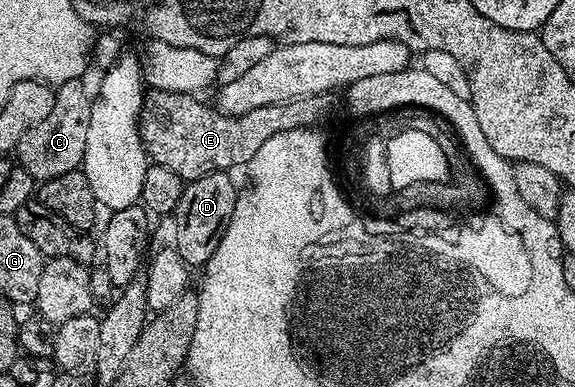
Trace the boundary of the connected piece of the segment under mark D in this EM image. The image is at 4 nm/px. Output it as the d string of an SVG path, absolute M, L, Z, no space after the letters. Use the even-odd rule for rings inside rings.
M228 171L202 175L202 179L185 184L184 194L174 214L176 241L174 247L189 267L203 267L214 255L222 235L228 230L236 210L238 188L232 182L233 174Z

